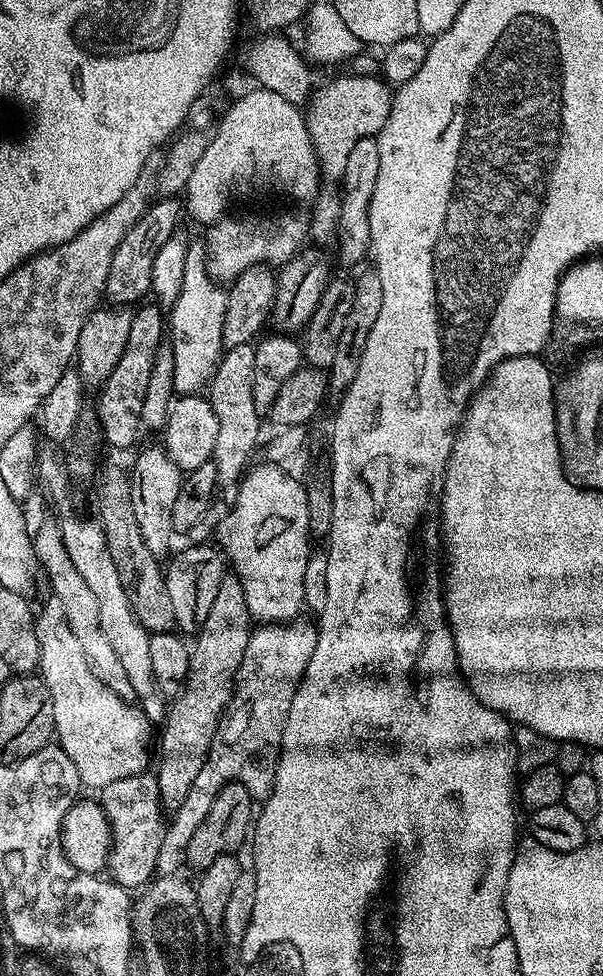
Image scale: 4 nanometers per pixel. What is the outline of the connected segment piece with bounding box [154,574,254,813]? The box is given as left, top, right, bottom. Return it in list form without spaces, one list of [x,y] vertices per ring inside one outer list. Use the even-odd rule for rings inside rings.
[[[225,574],[206,622],[202,622],[200,631],[195,633],[193,640],[196,641],[191,641],[184,688],[177,696],[171,697],[162,721],[160,765],[154,768],[154,775],[160,802],[169,813],[180,809],[186,790],[190,790],[194,778],[198,778],[198,770],[202,770],[210,742],[232,701],[236,671],[240,668],[242,654],[246,654],[246,642],[250,642],[253,627],[254,621],[248,613],[239,578],[235,574]]]

